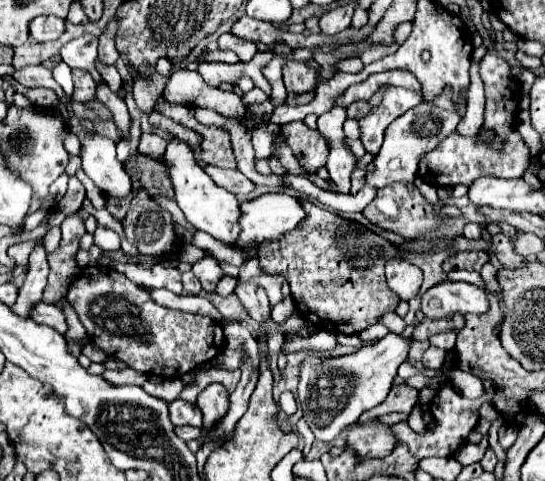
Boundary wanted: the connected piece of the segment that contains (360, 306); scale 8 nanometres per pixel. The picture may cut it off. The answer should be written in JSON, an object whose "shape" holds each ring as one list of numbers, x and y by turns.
{"shape":[[300,200,306,218,288,234,284,234,276,242,264,242,258,248,258,260,260,268,266,274,282,276,290,284,290,294,294,300,294,306,298,314,328,332,336,334,358,334,370,324,380,322,382,314,394,312,400,298,386,286,384,278,384,264,396,258,406,258,406,254,436,254,448,246,452,246,452,252,464,252,464,250,484,250,494,252,494,258,508,268,516,268,524,264,526,260,518,256,512,248,512,238,504,234,494,234,490,242,484,238,468,240,466,236,456,238,440,238,434,242,434,248,418,248,418,250,402,250,394,246,392,242,384,240,376,232,368,230,364,232,362,226,358,226,352,220,346,220,330,210,324,210,310,200]]}

